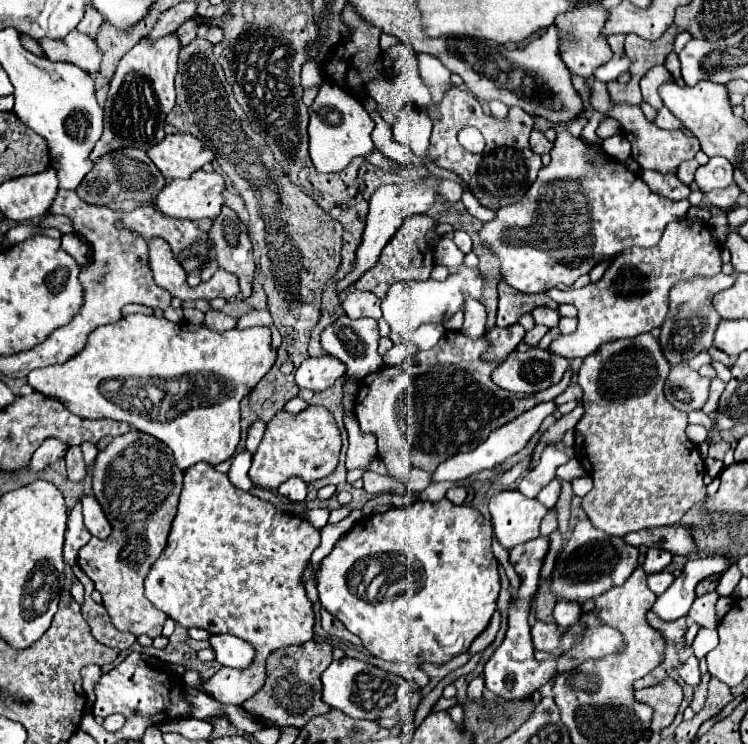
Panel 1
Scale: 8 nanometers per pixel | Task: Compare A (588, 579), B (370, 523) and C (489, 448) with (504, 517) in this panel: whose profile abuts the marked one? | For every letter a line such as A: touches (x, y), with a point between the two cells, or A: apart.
A: apart
B: touches (492, 528)
C: apart

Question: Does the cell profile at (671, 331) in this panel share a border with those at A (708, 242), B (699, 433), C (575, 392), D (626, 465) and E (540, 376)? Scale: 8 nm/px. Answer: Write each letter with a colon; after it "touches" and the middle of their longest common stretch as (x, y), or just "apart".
A: touches (679, 281)
B: apart
C: apart
D: touches (663, 352)
E: apart

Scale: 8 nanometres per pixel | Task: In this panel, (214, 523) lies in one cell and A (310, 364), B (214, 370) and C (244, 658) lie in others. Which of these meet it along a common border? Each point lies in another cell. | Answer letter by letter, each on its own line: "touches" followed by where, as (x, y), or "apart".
A: apart
B: touches (199, 462)
C: touches (247, 642)

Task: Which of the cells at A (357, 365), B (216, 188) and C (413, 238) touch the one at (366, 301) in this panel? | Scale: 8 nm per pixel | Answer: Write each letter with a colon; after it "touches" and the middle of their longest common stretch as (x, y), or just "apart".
A: touches (361, 317)
B: apart
C: touches (367, 291)

